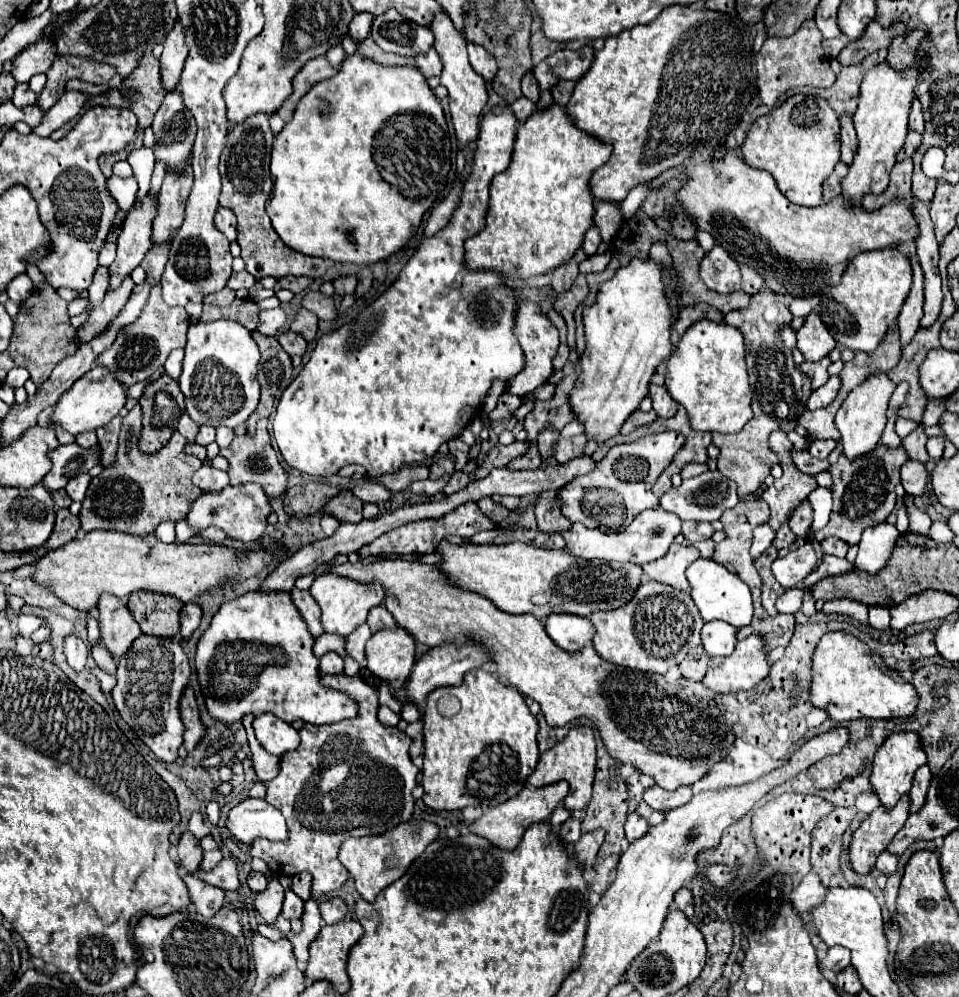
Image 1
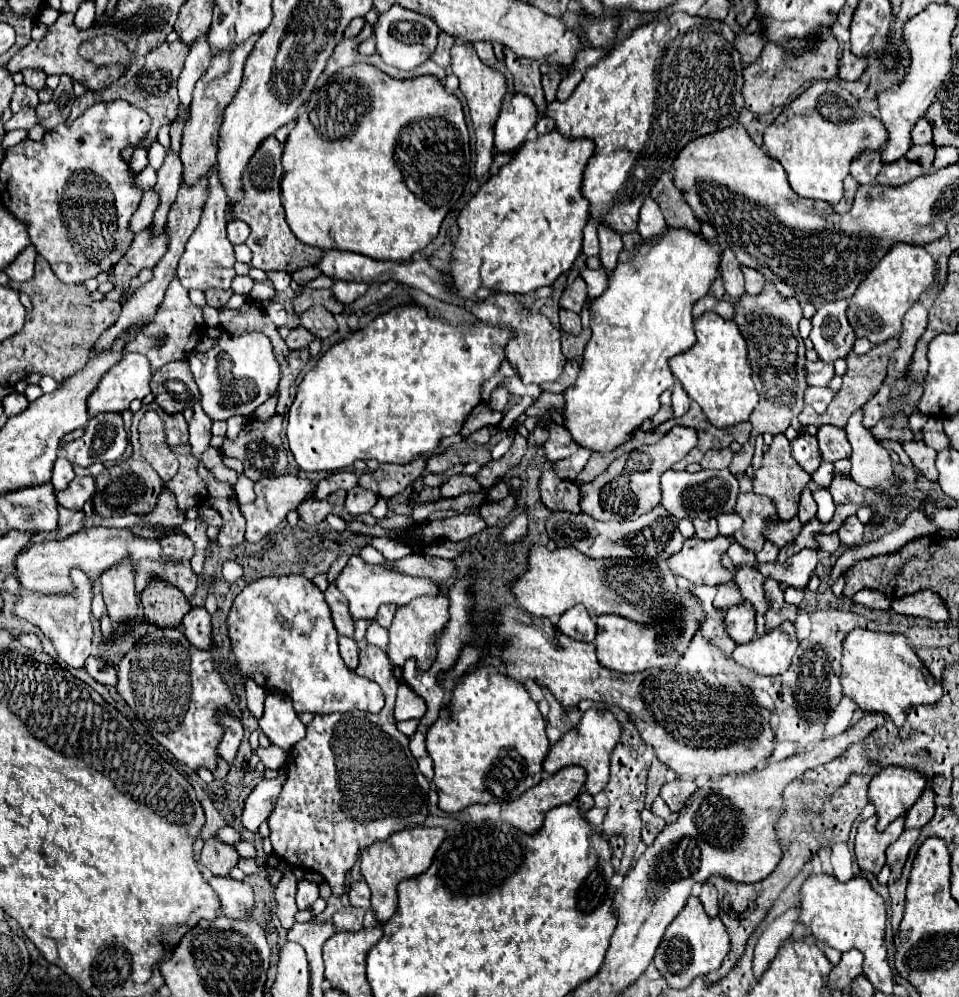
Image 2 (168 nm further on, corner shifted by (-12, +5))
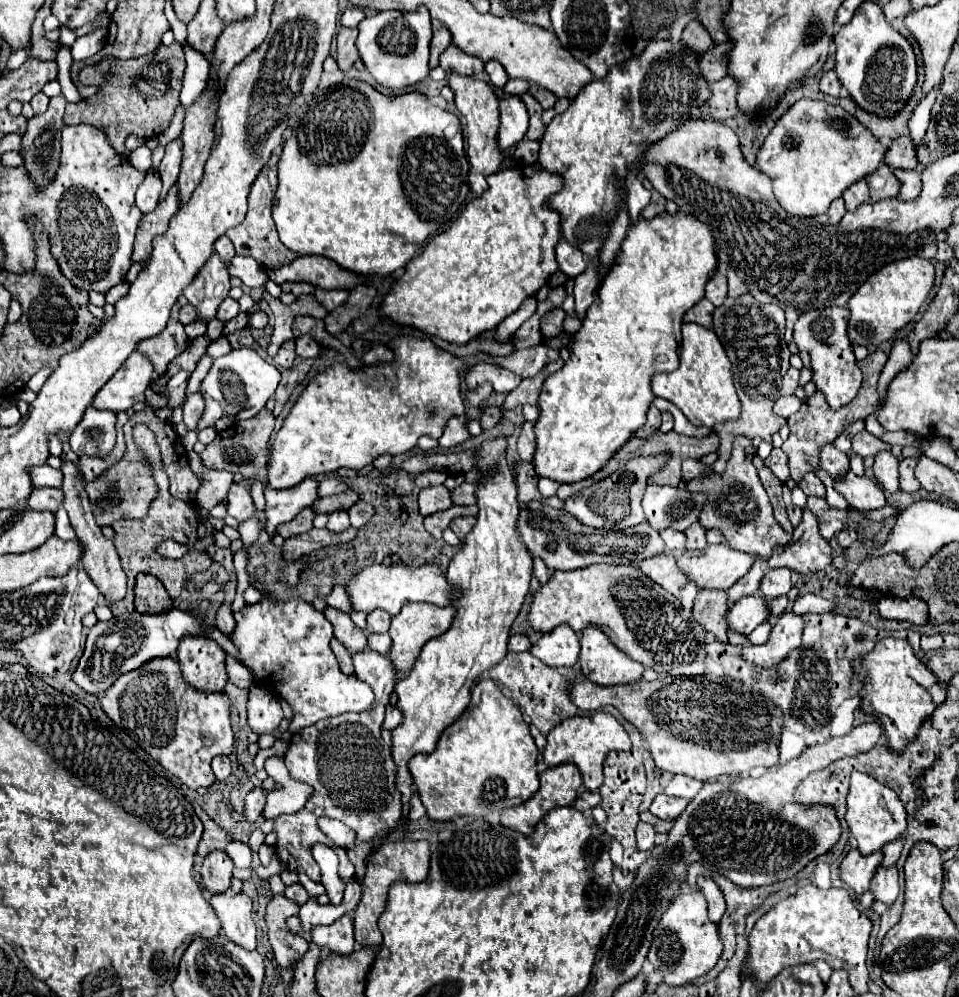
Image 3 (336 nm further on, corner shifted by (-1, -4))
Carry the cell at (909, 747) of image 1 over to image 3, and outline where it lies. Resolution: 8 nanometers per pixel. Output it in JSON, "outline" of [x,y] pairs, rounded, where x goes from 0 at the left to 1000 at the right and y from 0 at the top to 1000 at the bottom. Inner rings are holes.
{"outline":[[[891,773],[888,787],[882,803],[882,825],[895,844],[895,854],[899,858],[907,858],[918,854],[926,844],[943,838],[945,834],[945,811],[938,799],[924,787],[913,785],[907,777]]]}

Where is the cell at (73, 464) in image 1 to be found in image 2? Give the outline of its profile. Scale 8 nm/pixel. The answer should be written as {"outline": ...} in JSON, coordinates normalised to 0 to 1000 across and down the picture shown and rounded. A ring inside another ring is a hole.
{"outline":[[[112,413],[93,419],[89,435],[78,443],[68,445],[70,461],[87,469],[95,467],[97,463],[122,461],[130,453],[130,449],[132,435],[124,413]]]}

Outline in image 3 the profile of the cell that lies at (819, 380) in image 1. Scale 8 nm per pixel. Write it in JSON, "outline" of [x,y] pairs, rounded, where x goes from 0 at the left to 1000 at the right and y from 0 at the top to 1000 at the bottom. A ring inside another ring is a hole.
{"outline":[[[824,368],[822,374],[820,374],[818,380],[815,380],[815,396],[826,396],[826,394],[830,394],[830,390],[834,388],[832,382],[834,382],[834,372],[828,370],[828,368]]]}

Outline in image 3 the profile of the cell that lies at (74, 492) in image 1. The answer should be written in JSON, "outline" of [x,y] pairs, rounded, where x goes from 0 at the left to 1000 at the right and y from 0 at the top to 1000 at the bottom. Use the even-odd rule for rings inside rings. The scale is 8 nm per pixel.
{"outline":[[[35,490],[31,501],[29,501],[29,511],[35,513],[54,513],[58,515],[60,509],[65,507],[65,492],[63,490]]]}

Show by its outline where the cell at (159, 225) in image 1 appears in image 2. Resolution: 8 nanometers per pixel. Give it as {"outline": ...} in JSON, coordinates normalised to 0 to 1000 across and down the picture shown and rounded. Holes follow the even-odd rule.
{"outline":[[[268,36],[260,38],[253,42],[253,46],[243,46],[241,52],[228,52],[222,56],[220,66],[212,74],[212,78],[203,84],[201,90],[201,102],[199,102],[199,120],[193,126],[191,132],[191,142],[189,142],[189,160],[193,166],[191,181],[193,183],[203,183],[208,177],[212,177],[216,171],[224,166],[224,156],[226,156],[226,130],[228,130],[228,120],[233,116],[233,110],[241,104],[249,84],[251,84],[251,72],[258,56],[262,54],[264,46],[268,42]]]}

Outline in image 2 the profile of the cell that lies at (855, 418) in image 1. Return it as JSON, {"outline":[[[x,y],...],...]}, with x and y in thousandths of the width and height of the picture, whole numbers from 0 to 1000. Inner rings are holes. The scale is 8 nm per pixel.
{"outline":[[[900,411],[887,417],[881,429],[885,445],[889,449],[887,479],[900,489],[925,495],[931,485],[931,465],[927,461],[927,453],[908,437],[904,429],[898,427],[898,417]]]}

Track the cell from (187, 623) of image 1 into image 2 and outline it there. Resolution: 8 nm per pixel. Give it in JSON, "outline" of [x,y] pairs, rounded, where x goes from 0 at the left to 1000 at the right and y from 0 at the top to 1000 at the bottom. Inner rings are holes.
{"outline":[[[199,610],[199,614],[191,620],[191,636],[203,650],[218,652],[222,648],[222,628],[218,614],[214,610]]]}

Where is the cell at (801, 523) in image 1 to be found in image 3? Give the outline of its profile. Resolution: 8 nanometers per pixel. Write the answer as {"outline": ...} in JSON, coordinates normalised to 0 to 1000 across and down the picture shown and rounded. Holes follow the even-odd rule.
{"outline":[[[818,486],[818,505],[820,505],[820,513],[822,513],[824,525],[826,525],[828,529],[834,527],[834,523],[836,523],[836,511],[826,505],[826,501],[824,501],[824,490],[822,490],[820,486]]]}

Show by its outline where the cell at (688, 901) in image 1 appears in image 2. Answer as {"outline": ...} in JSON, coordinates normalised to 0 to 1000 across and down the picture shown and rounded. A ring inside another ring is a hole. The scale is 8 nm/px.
{"outline":[[[733,887],[733,895],[731,895],[731,905],[733,905],[733,909],[737,911],[737,917],[739,919],[748,919],[750,917],[750,897],[748,897],[748,893],[746,893],[746,889],[741,889],[741,887]]]}

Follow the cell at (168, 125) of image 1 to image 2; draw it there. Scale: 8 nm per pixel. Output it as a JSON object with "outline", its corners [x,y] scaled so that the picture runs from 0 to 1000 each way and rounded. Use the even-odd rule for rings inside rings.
{"outline":[[[210,36],[201,42],[197,54],[195,54],[195,60],[193,60],[193,68],[187,76],[187,98],[189,98],[189,106],[187,106],[187,112],[195,110],[197,104],[199,104],[199,92],[201,92],[201,86],[203,82],[212,76],[212,72],[216,72],[218,64],[220,64],[220,46],[218,46],[218,40],[216,36]]]}

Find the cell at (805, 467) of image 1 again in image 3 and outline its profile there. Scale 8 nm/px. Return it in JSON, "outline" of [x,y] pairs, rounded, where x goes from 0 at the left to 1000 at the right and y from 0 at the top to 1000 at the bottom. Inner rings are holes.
{"outline":[[[807,448],[805,450],[805,454],[803,454],[803,458],[797,462],[803,470],[805,470],[805,474],[813,480],[813,482],[820,482],[822,478],[824,478],[824,470],[822,470],[822,458],[820,458],[820,454],[815,452],[815,450],[811,450],[811,448]]]}

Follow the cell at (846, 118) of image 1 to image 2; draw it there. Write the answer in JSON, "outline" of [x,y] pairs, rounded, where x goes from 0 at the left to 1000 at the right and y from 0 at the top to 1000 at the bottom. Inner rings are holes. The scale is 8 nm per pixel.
{"outline":[[[900,152],[900,156],[896,156],[896,160],[892,160],[892,164],[887,164],[887,177],[894,181],[894,185],[908,185],[908,183],[912,183],[919,166],[921,166],[921,162],[919,162],[917,154]]]}

